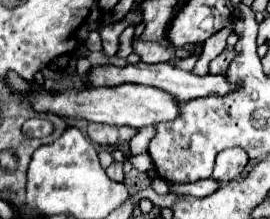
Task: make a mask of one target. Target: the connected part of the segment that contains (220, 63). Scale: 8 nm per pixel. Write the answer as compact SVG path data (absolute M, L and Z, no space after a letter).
M222 51L216 59L210 61L208 73L226 73L226 69L228 69L228 65L230 65L230 61L232 61L234 55L236 55L234 51Z

